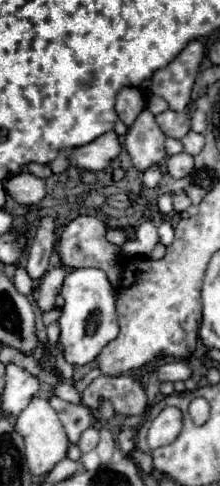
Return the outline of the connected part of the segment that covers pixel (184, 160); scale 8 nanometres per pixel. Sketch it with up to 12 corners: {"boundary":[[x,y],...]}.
{"boundary":[[171,155],[165,161],[167,173],[175,179],[189,175],[193,157]]}

